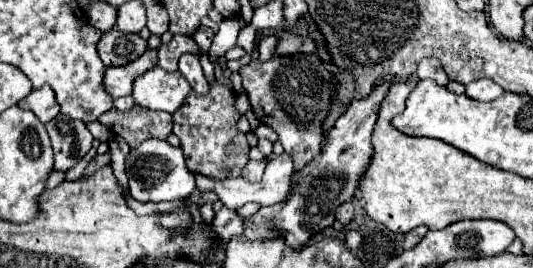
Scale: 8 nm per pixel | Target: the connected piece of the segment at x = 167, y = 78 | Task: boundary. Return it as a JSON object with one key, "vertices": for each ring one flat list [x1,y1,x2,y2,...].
{"vertices":[[154,66,134,80,132,98,138,106,172,114,188,92,190,84,180,72,168,72,160,66]]}

